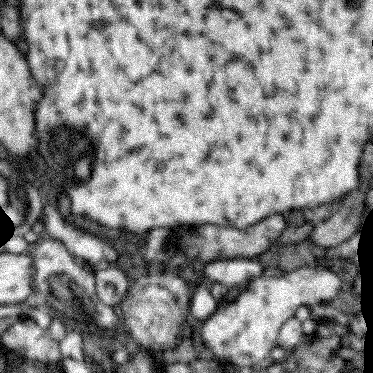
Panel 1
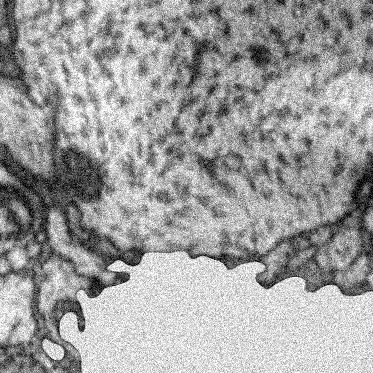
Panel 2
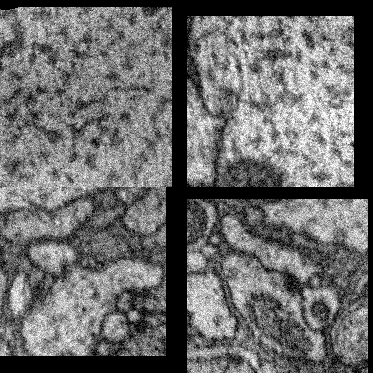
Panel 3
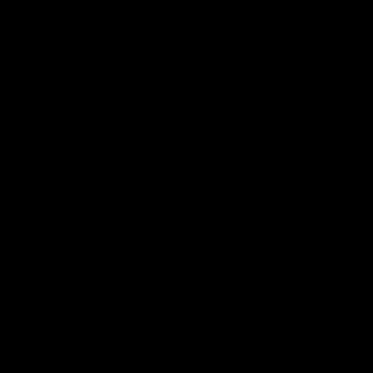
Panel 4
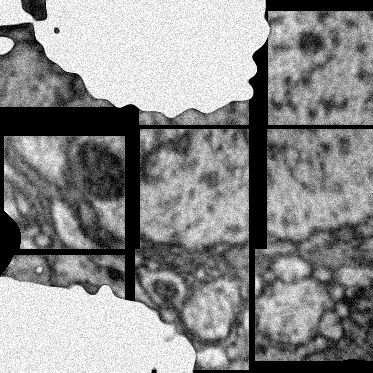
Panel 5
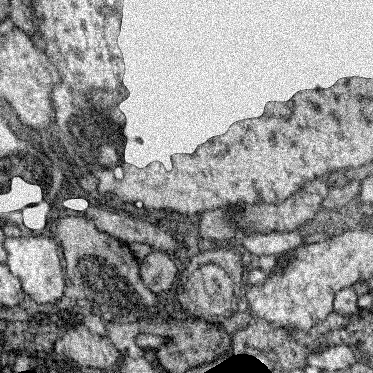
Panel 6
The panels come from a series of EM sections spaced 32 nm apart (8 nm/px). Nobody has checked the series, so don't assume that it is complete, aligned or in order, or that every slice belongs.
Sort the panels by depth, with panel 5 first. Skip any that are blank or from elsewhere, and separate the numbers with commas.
5, 2, 3, 1, 6

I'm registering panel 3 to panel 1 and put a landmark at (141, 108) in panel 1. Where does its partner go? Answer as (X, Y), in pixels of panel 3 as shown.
(320, 140)

